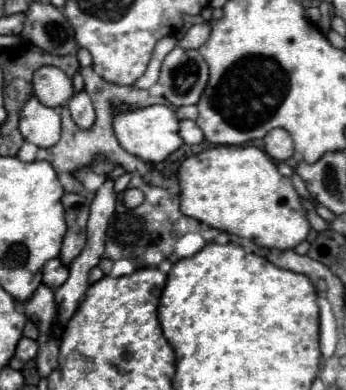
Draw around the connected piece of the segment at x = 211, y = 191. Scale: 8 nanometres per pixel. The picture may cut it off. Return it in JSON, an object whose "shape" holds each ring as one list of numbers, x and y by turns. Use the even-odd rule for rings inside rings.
{"shape":[[211,147,199,155,185,159,179,167,179,185,181,185,181,211,187,217,193,217,209,227,215,227,225,233,233,233,245,239,255,241,259,247,267,249,295,249,303,243,311,231,307,221,307,211,301,203,299,193,295,191,289,177,283,177,277,171,275,161,259,147]]}

